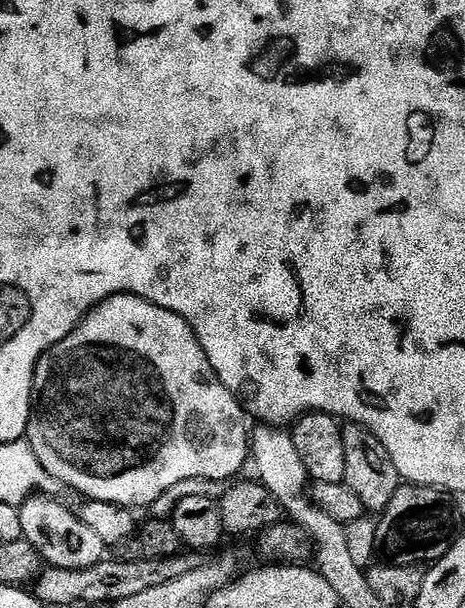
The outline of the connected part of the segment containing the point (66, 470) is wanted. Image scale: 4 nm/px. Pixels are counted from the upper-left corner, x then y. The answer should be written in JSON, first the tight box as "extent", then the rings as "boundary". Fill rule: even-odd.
{"extent":[25,292,252,510],"boundary":[[[121,292],[118,296],[110,296],[102,304],[97,304],[89,314],[80,321],[80,323],[74,327],[72,334],[68,334],[68,338],[64,338],[57,346],[50,348],[45,354],[38,360],[38,365],[34,367],[34,402],[32,408],[32,415],[30,418],[30,425],[26,427],[25,439],[30,442],[30,449],[36,454],[36,458],[40,462],[40,466],[44,466],[44,470],[48,470],[48,474],[52,478],[56,478],[59,485],[71,488],[74,492],[79,492],[79,497],[87,500],[99,500],[105,504],[115,504],[117,508],[128,508],[131,510],[139,510],[145,506],[153,506],[158,499],[168,490],[171,490],[177,483],[187,482],[189,479],[204,479],[219,482],[227,482],[226,480],[233,481],[238,471],[241,470],[245,464],[248,464],[248,457],[252,452],[252,432],[248,427],[246,429],[246,420],[248,421],[248,413],[234,395],[227,390],[220,382],[220,378],[216,374],[216,370],[212,370],[212,362],[208,362],[208,354],[204,354],[204,350],[200,346],[200,342],[196,338],[196,334],[192,330],[192,326],[188,326],[188,322],[184,322],[184,318],[180,318],[180,314],[172,314],[168,310],[164,310],[160,306],[156,306],[152,302],[148,302],[144,298],[139,296],[130,296],[126,292]]]}

